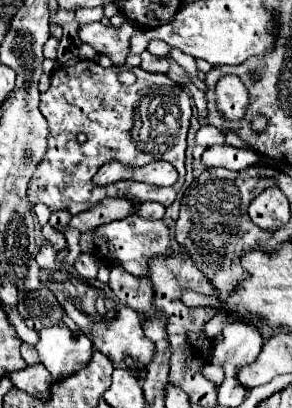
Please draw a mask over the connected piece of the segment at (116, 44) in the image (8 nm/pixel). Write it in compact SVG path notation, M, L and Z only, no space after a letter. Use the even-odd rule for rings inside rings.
M101 23L83 25L79 37L83 43L89 43L99 55L107 55L115 67L121 67L129 55L129 37L135 33L131 23L121 27L105 27Z

